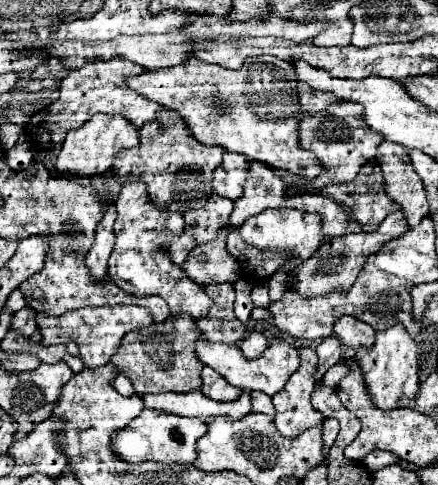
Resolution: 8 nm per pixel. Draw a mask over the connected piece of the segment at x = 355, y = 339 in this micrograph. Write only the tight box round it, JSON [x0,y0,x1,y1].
[334,316,376,350]

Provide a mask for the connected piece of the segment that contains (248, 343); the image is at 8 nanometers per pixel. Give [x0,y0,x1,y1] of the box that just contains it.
[238,330,268,360]

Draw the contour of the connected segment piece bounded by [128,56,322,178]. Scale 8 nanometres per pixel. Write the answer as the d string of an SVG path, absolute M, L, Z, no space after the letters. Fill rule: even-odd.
M260 56L254 64L248 60L240 70L226 70L216 64L190 58L184 66L142 72L140 76L128 78L128 86L138 94L160 102L164 108L182 114L194 138L206 146L222 146L228 152L244 154L250 160L288 170L294 176L316 178L322 174L320 162L312 152L302 150L298 144L300 104L296 92L298 82L292 76L296 76L294 66L280 62L274 56ZM284 76L288 76L288 80L284 80ZM218 100L230 106L230 114L216 114Z

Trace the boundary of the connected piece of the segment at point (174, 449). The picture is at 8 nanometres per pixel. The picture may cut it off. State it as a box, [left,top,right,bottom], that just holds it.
[112,408,206,464]

